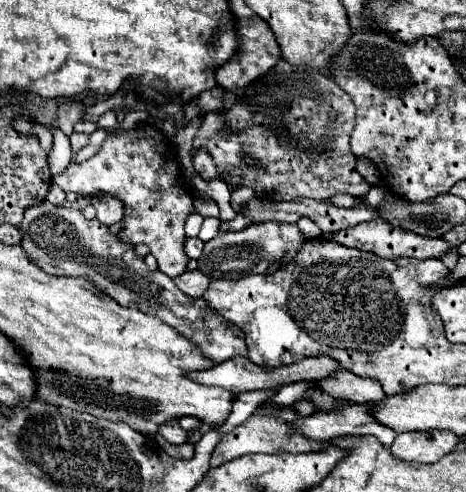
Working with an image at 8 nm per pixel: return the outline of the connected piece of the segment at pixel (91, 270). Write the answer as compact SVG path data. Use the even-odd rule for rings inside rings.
M40 203L24 211L20 233L20 247L26 251L30 261L46 273L58 277L84 277L120 305L158 317L162 323L174 327L214 363L222 363L236 355L248 357L244 333L236 329L236 325L224 321L224 317L220 317L218 313L212 313L204 297L190 299L180 289L176 291L176 285L168 275L160 271L150 271L144 259L134 253L134 247L120 241L98 219L90 221L78 209Z

